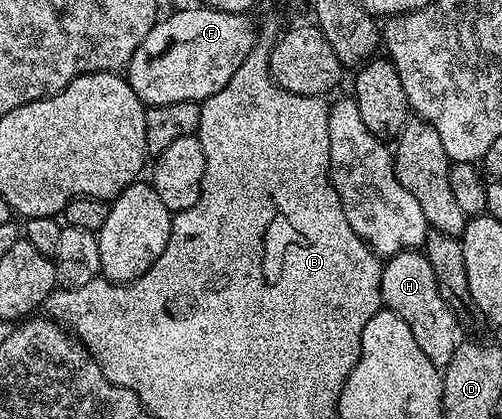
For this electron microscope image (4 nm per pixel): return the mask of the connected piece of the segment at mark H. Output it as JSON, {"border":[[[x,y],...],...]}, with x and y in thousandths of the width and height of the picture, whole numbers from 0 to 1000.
{"border":[[[811,599],[793,604],[787,613],[767,616],[761,637],[761,726],[779,737],[821,790],[837,838],[861,857],[861,866],[884,876],[900,857],[908,838],[916,797],[912,797],[914,749],[892,733],[892,723],[876,706],[869,685],[869,656],[861,628],[853,628],[847,601]]]}

